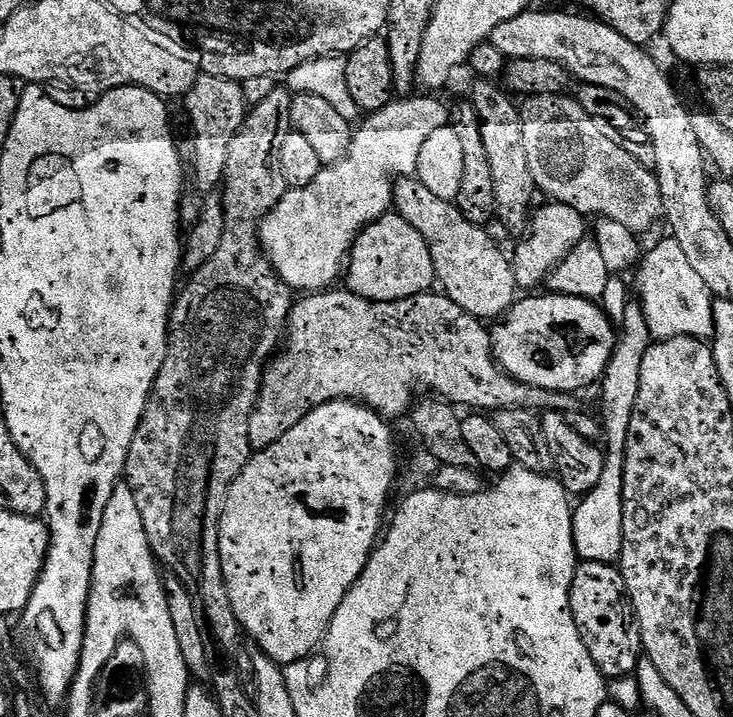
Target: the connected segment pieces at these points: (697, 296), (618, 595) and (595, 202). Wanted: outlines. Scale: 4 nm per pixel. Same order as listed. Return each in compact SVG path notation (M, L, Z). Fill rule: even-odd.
M671 238L660 240L652 249L643 253L638 265L640 272L640 295L638 301L644 308L649 330L656 340L669 340L679 336L695 336L707 341L714 330L712 292L702 282L702 278L690 266L682 246Z
M588 560L577 563L570 590L570 610L574 614L578 634L582 634L582 642L586 642L586 650L590 650L590 658L594 658L600 673L606 678L631 677L641 662L644 643L640 623L619 567L615 563Z
M571 95L530 96L519 105L522 132L525 135L526 151L530 170L541 193L545 192L557 204L565 204L578 210L585 218L607 218L622 222L626 230L645 234L664 216L664 199L660 183L653 169L642 166L634 154L626 154L618 142L586 110L582 110L579 99Z

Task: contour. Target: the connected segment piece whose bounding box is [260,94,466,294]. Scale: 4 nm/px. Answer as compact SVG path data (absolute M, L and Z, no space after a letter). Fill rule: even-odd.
M416 95L393 99L382 110L371 113L359 125L361 128L355 129L346 158L325 166L314 182L301 188L289 188L282 202L260 224L260 244L289 288L300 294L315 294L331 289L335 285L332 283L345 275L348 257L361 232L378 218L389 215L393 207L394 178L415 177L438 198L453 202L458 198L462 190L462 174L466 174L466 157L458 134L454 134L449 126L450 108L435 100L432 97L435 95Z

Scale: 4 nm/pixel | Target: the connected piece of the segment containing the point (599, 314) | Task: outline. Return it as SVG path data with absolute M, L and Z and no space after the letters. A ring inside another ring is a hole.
M528 294L525 298L517 299L516 303L512 305L507 311L506 315L497 323L497 328L491 329L492 333L492 353L496 355L496 363L504 369L508 375L515 378L518 382L523 384L529 384L530 386L538 386L539 388L545 388L551 392L566 392L569 394L579 393L579 388L588 388L592 383L594 385L603 377L604 372L607 370L607 366L611 361L612 354L616 349L618 341L618 332L614 327L611 320L608 319L607 313L599 303L593 302L591 299L584 299L578 296L563 296L557 294L547 294L548 296L536 296L540 294Z

